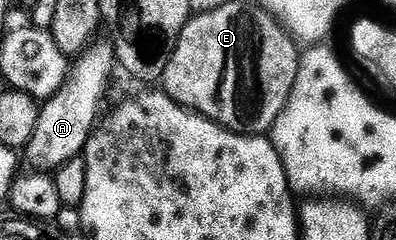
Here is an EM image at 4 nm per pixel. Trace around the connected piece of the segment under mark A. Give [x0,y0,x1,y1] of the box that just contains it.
[26,43,117,171]

